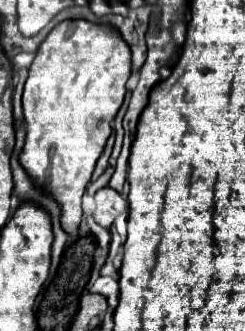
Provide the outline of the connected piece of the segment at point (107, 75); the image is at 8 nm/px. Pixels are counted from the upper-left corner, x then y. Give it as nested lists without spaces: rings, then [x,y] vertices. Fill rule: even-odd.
[[[86,19],[58,23],[42,41],[30,65],[22,95],[26,143],[20,163],[62,205],[62,227],[72,239],[82,221],[82,195],[112,133],[110,123],[124,101],[130,71],[132,51],[120,33],[112,25],[98,25]]]

